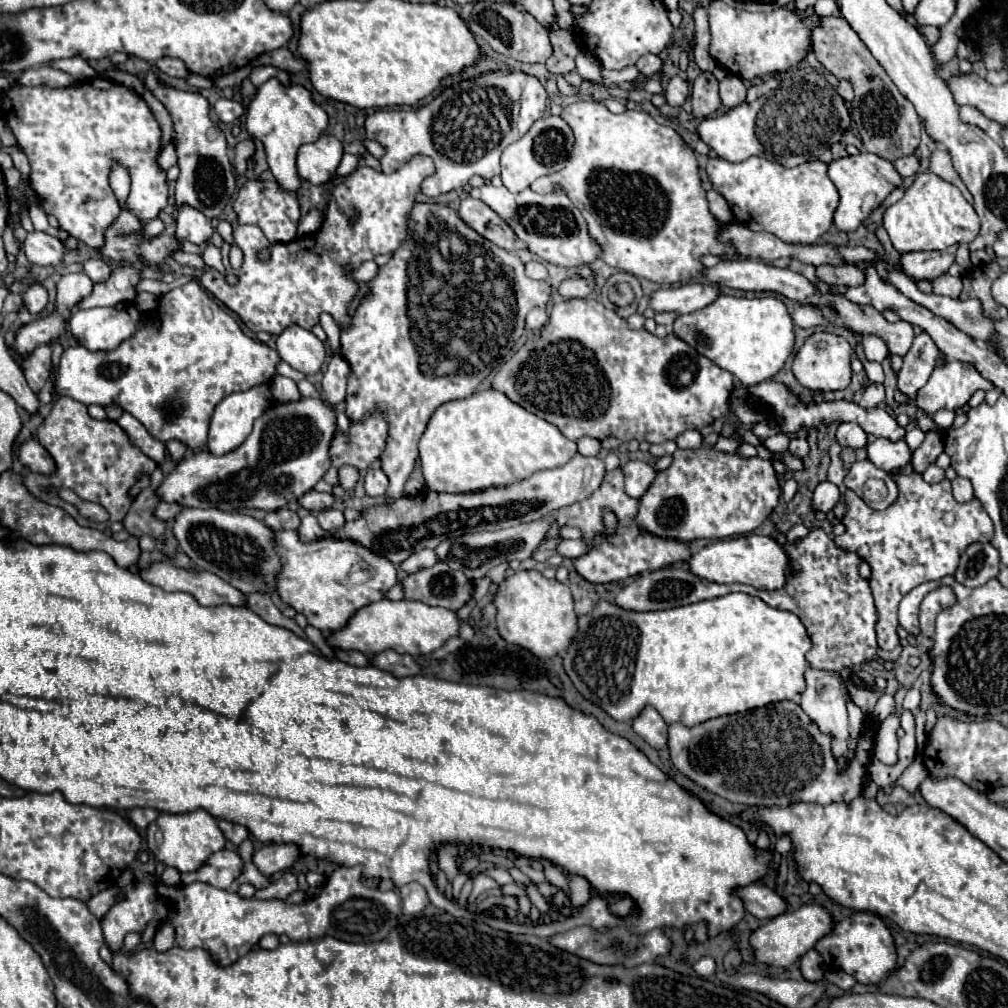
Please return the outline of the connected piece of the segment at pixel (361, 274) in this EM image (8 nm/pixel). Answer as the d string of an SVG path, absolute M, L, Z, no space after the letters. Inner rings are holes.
M365 261L365 263L359 265L357 269L353 269L353 267L345 267L345 271L347 271L347 275L351 275L353 279L357 279L359 283L365 283L365 281L369 281L371 277L375 277L375 273L377 273L377 265L375 265L373 261Z

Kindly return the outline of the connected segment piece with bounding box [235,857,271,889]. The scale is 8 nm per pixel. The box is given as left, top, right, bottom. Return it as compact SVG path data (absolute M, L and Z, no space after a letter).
M247 857L247 859L243 859L243 869L241 869L239 877L235 879L235 887L243 885L243 883L251 883L255 889L263 889L263 887L267 887L271 883L271 879L263 877L259 873L259 869L253 865L253 861Z

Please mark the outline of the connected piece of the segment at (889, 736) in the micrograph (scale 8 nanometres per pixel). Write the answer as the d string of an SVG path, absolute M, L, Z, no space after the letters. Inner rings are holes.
M889 717L887 721L881 723L881 729L877 731L875 757L885 765L897 763L897 735L895 735L897 729L899 729L899 719Z

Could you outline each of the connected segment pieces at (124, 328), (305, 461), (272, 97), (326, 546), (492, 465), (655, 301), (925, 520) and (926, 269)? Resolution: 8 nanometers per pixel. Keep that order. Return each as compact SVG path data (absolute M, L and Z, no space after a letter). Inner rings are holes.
M119 303L115 307L77 309L69 319L71 335L89 351L115 349L119 341L125 341L135 333L141 313L133 303Z
M313 397L275 403L255 421L251 435L237 449L225 455L201 451L191 459L183 459L175 471L163 479L159 495L167 503L185 507L217 507L221 511L253 507L277 511L313 489L329 471L329 447L337 435L337 411L341 411L337 405L331 407L323 399Z
M269 79L261 87L255 89L251 103L247 107L247 131L253 139L259 139L265 145L267 163L279 185L285 189L297 191L299 189L299 175L295 167L297 149L303 143L315 141L323 129L327 127L327 113L313 103L311 91L303 85L281 85L279 79Z
M277 531L277 549L283 561L283 573L279 577L279 595L295 611L305 609L309 625L319 631L339 631L347 627L349 619L363 607L375 601L383 601L385 593L397 583L395 565L383 561L383 557L363 549L351 541L315 541L301 543L295 531ZM360 566L360 581L350 582L356 578ZM355 567L355 574L350 574Z
M497 389L477 391L471 397L439 405L431 415L427 429L419 441L419 459L425 483L431 491L445 493L465 493L487 489L491 485L507 485L511 481L529 477L537 469L553 469L555 463L567 463L575 453L575 441L569 441L561 435L561 431L555 425L529 413Z
M689 283L689 285L681 285L681 287L657 289L649 299L649 307L655 313L673 311L677 315L683 315L683 313L693 313L697 309L707 307L711 301L715 301L717 295L719 295L719 291L711 285Z
M911 471L895 473L895 483L899 497L891 507L883 511L873 511L853 491L847 491L847 513L843 517L847 531L839 537L833 537L839 549L857 553L871 567L869 587L879 613L875 631L877 643L885 651L891 651L899 645L895 629L899 625L897 607L903 595L925 581L937 581L945 575L953 575L959 565L961 553L971 543L989 543L993 537L993 523L979 499L973 497L969 503L957 503L951 495L949 479L929 485L917 471Z
M955 249L949 251L913 251L903 253L899 259L899 269L915 281L935 281L945 275L955 261Z

